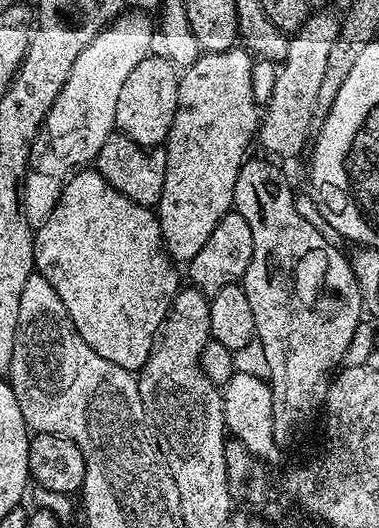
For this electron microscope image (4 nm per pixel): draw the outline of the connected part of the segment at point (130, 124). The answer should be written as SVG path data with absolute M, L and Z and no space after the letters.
M154 53L140 61L140 65L128 73L124 89L120 89L120 98L116 101L115 128L147 149L154 149L157 143L158 146L165 144L178 109L179 78L179 68L161 54Z

